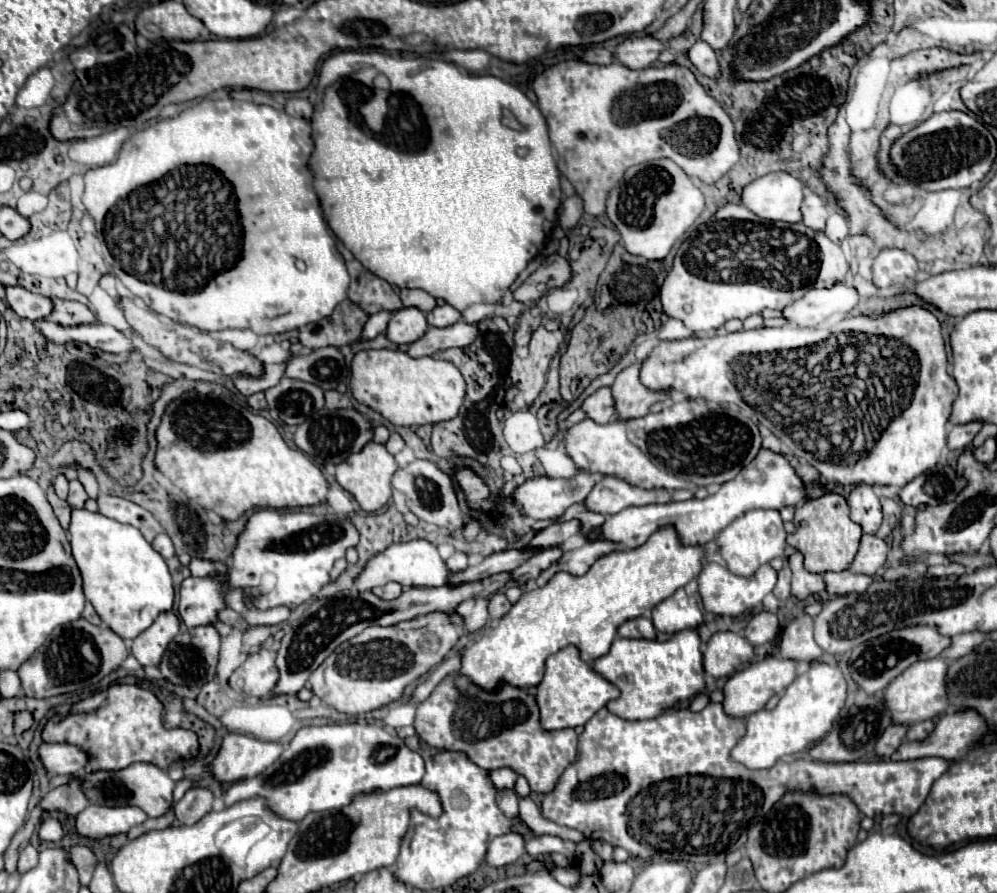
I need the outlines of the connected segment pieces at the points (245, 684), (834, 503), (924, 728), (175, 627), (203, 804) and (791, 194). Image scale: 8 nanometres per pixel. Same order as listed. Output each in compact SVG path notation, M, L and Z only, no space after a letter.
M261 648L255 654L249 654L245 664L231 674L229 686L247 698L263 698L267 692L275 688L279 680L275 656L277 652L267 648Z
M825 492L823 496L807 500L807 504L795 508L795 528L797 530L787 538L787 544L799 550L805 556L805 568L817 574L825 574L829 570L847 570L859 550L859 540L863 534L861 526L849 518L845 498L835 492Z
M923 720L923 722L915 722L909 726L909 732L907 732L907 740L925 740L931 732L933 732L935 724L933 720Z
M161 612L151 628L147 632L141 632L131 646L131 654L143 664L143 666L157 666L167 644L177 636L179 632L179 618L173 612Z
M193 786L185 792L185 796L175 804L175 816L181 824L191 826L197 820L201 820L207 812L211 812L213 794L207 788Z
M773 172L773 174L765 174L753 182L749 182L743 192L741 192L741 202L751 210L755 212L759 218L763 220L771 220L771 222L801 222L801 200L803 200L803 184L793 178L791 174L787 172Z

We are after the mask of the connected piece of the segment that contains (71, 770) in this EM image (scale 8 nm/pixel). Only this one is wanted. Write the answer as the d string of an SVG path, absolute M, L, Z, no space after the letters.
M41 744L39 758L49 776L81 774L89 756L71 744Z

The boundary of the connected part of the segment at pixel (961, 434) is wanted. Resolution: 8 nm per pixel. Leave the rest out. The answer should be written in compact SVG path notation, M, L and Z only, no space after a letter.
M979 422L963 424L963 426L953 426L947 434L947 446L949 450L965 450L971 446L975 434L981 430Z

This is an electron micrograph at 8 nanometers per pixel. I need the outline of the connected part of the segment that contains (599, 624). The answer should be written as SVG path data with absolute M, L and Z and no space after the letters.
M661 526L655 530L645 544L637 548L627 548L627 550L615 550L605 556L601 556L585 576L573 576L569 572L557 572L543 588L535 590L525 590L521 598L511 606L507 616L499 620L497 626L487 630L475 644L465 648L463 654L463 666L459 674L469 676L479 684L481 688L487 688L493 692L499 688L501 682L515 684L517 688L525 686L537 686L545 674L545 660L565 648L567 644L575 644L581 650L583 660L591 662L601 656L605 656L611 648L613 638L617 636L617 628L631 618L647 614L655 604L671 596L677 588L685 586L689 580L697 578L697 574L703 568L707 556L707 546L695 544L695 546L685 546L681 544L679 534L675 532L673 526Z

